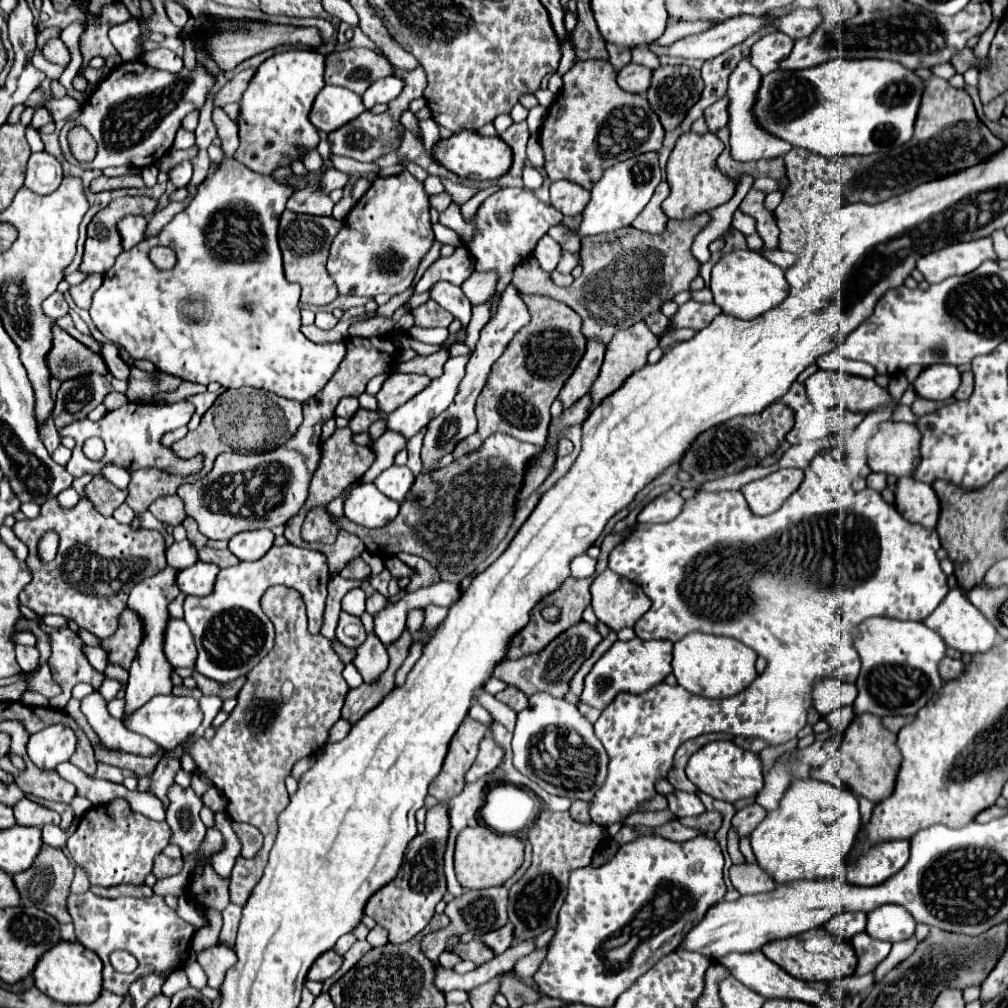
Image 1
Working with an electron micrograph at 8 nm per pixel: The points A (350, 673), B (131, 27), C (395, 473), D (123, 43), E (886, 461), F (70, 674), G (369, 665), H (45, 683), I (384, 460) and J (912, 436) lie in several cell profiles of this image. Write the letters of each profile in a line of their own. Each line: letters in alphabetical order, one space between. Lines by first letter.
A
B D
C
E J
F
G
H
I

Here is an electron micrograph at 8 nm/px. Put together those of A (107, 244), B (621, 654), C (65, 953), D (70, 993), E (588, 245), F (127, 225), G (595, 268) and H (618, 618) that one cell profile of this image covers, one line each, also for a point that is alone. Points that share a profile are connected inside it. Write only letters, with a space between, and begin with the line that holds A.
A
B
C D
E G
F
H

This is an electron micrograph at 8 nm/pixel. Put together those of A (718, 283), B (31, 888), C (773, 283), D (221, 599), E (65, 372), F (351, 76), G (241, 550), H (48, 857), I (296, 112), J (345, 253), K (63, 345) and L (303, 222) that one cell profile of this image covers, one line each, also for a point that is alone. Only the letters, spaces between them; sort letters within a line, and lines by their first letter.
A C
B H
D
E K
F
G
I
J
L

